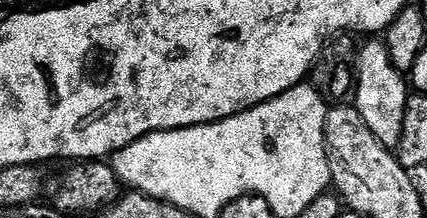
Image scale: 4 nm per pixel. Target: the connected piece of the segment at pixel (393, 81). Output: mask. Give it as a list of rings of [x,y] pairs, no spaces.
[[[371,38],[367,45],[357,52],[357,83],[353,89],[353,106],[365,118],[369,130],[377,134],[377,138],[385,147],[398,149],[405,122],[405,110],[409,95],[409,84],[404,73],[391,65],[386,43],[379,38]]]

